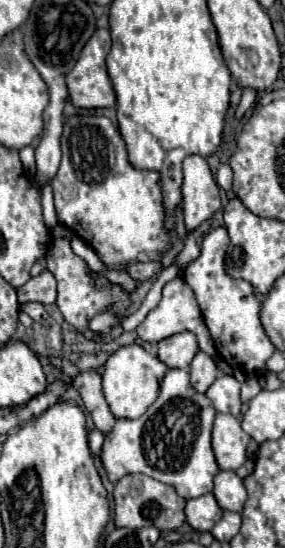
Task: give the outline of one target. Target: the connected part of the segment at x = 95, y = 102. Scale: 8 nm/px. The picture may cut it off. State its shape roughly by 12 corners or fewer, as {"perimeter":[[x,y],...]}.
{"perimeter":[[98,28],[66,76],[76,108],[116,104],[106,56],[110,32]]}

